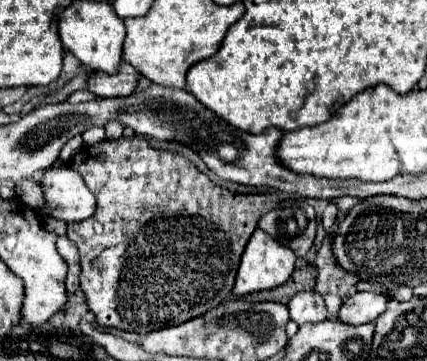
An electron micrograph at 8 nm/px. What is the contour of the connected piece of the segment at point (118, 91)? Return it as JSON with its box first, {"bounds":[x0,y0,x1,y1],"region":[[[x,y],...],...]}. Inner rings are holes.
{"bounds":[88,62,140,98],"region":[[[122,62],[116,74],[106,72],[92,72],[88,76],[88,90],[94,92],[98,98],[112,98],[112,96],[128,96],[134,92],[140,74],[130,68],[130,64]]]}

